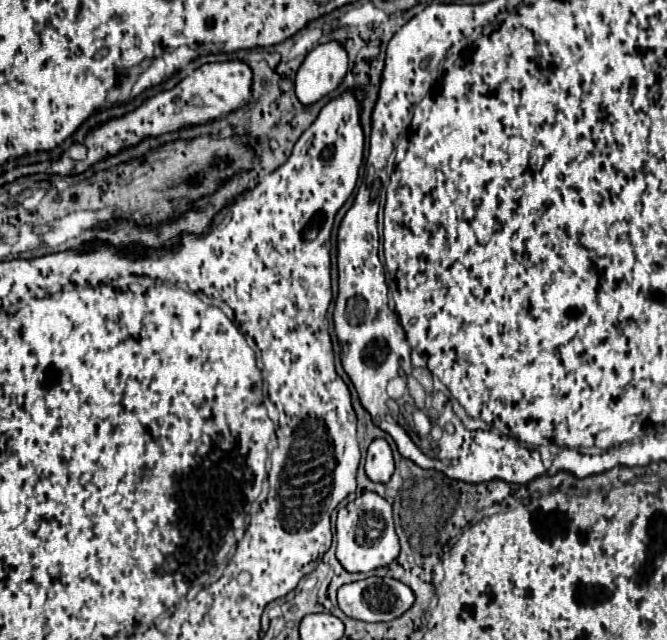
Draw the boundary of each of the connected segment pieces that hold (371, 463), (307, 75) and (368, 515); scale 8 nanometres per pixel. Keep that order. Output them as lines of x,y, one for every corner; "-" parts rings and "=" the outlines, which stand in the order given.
375,439
369,445
367,461
365,461
365,473
371,481
387,483
393,475
393,453
385,439
=
339,41
321,43
307,53
297,75
295,89
303,105
319,101
329,91
337,89
347,73
347,51
=
365,491
355,499
355,505
347,505
343,515
337,515
337,559
347,571
371,571
389,565
399,555
399,537
393,525
393,507
381,495

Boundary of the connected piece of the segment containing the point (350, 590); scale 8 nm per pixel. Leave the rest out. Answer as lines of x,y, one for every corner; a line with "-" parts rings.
367,577
363,581
353,581
349,585
341,585
341,589
337,591
337,601
339,601
339,609
353,617
353,619
361,619
361,621
373,621
373,623
379,623
379,621
391,621
391,619
397,619
401,617
415,601
415,595
413,591
393,579
393,577

